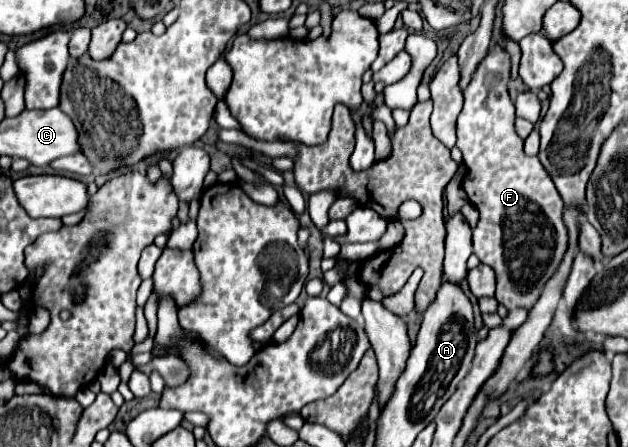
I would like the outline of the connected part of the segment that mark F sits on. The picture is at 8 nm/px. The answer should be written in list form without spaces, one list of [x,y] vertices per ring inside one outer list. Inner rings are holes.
[[[489,47],[483,61],[477,65],[471,75],[469,85],[465,87],[465,105],[457,119],[457,147],[463,153],[463,163],[467,167],[463,189],[469,201],[479,211],[479,223],[473,229],[473,253],[481,263],[489,265],[497,277],[497,295],[495,299],[507,311],[523,307],[531,309],[545,283],[555,275],[565,251],[567,251],[567,227],[563,225],[563,201],[543,169],[539,157],[527,157],[523,153],[523,139],[515,131],[515,107],[509,97],[511,81],[511,55],[501,47]]]

